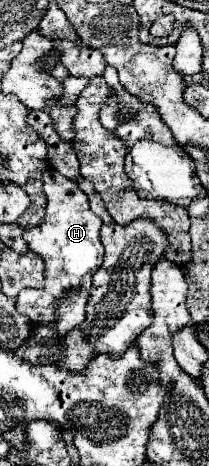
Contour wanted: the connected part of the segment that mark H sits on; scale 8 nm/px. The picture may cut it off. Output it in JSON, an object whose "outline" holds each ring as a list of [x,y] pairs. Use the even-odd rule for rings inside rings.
{"outline":[[[47,168],[43,172],[43,190],[47,196],[45,220],[23,234],[29,248],[45,258],[45,284],[39,290],[25,288],[17,296],[17,310],[35,326],[49,326],[59,336],[85,322],[85,306],[91,292],[93,270],[101,266],[103,244],[99,242],[101,218],[89,208],[87,194],[83,194],[77,182],[67,180],[57,170]]]}

